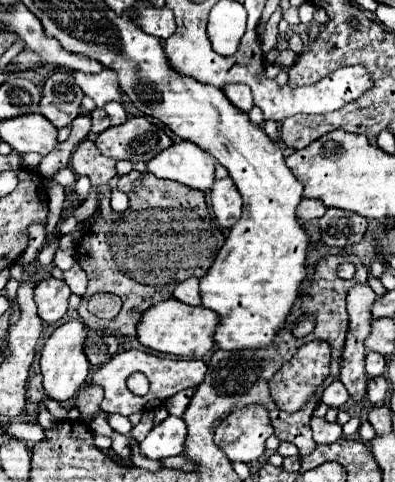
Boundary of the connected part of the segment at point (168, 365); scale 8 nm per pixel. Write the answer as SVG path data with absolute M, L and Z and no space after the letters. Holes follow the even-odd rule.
M128 349L128 351L116 353L108 363L98 367L98 371L92 375L92 381L104 387L104 399L102 399L100 409L106 413L122 413L128 417L130 413L142 413L142 411L156 409L168 397L176 395L182 389L198 387L206 375L206 371L208 369L206 369L206 363L202 359L162 359L162 357L156 357L156 355L140 351L140 349ZM134 371L144 373L150 381L150 393L146 397L136 397L126 387L126 379Z

